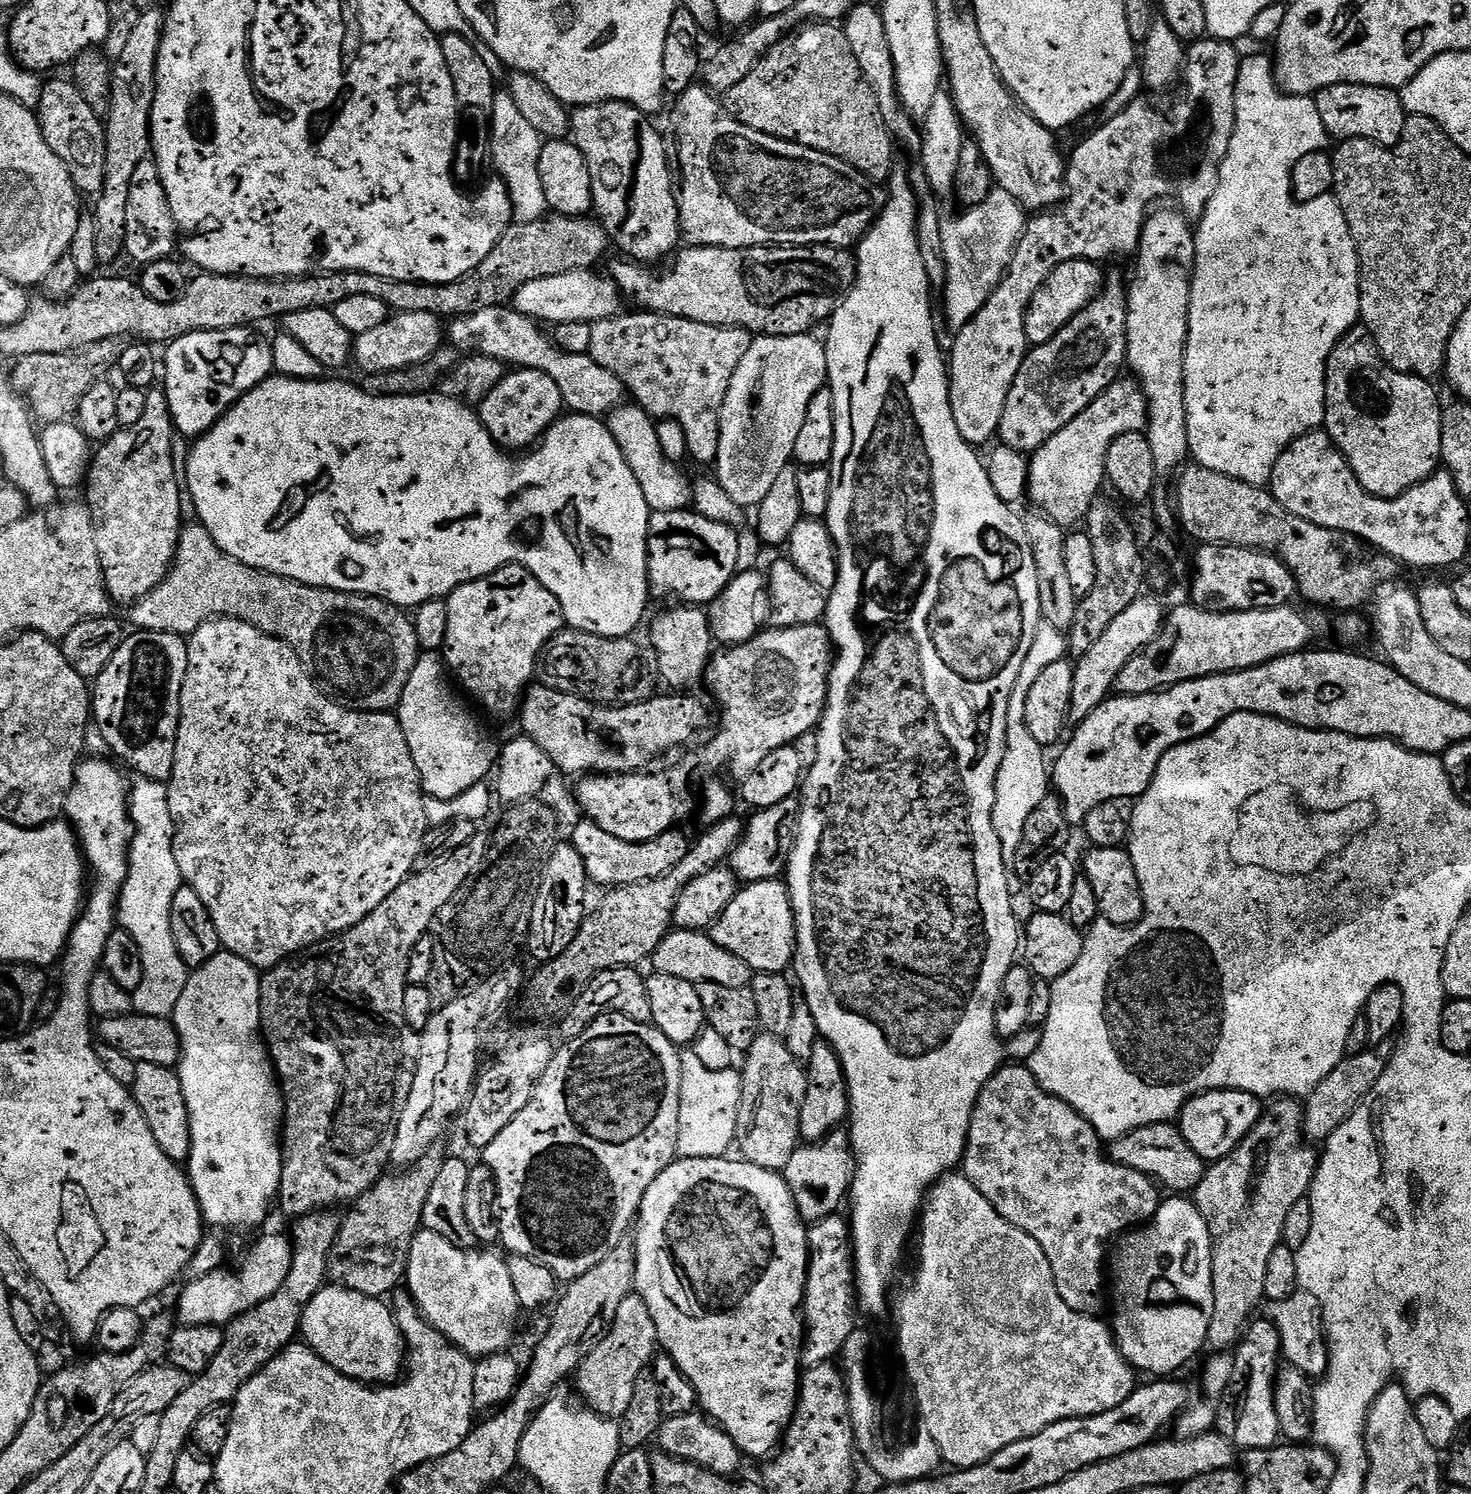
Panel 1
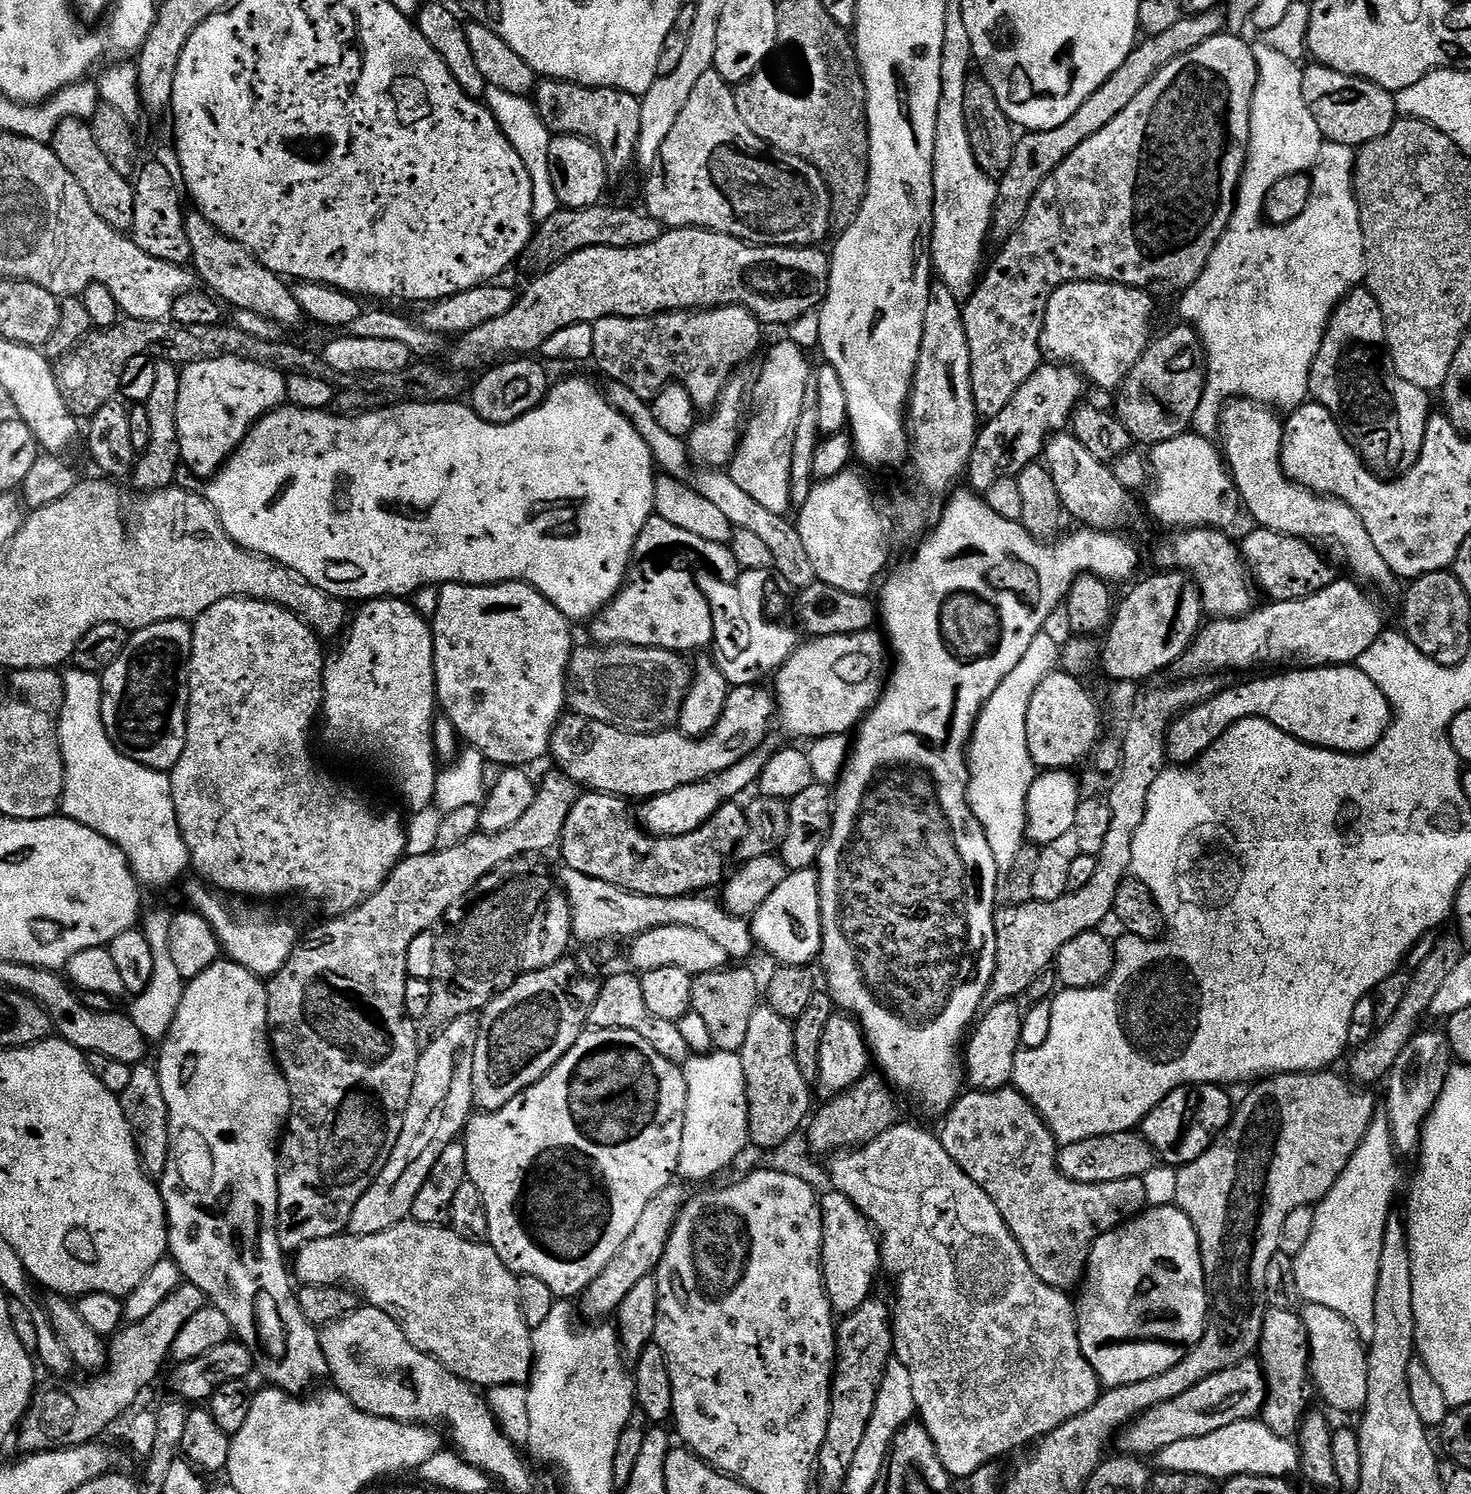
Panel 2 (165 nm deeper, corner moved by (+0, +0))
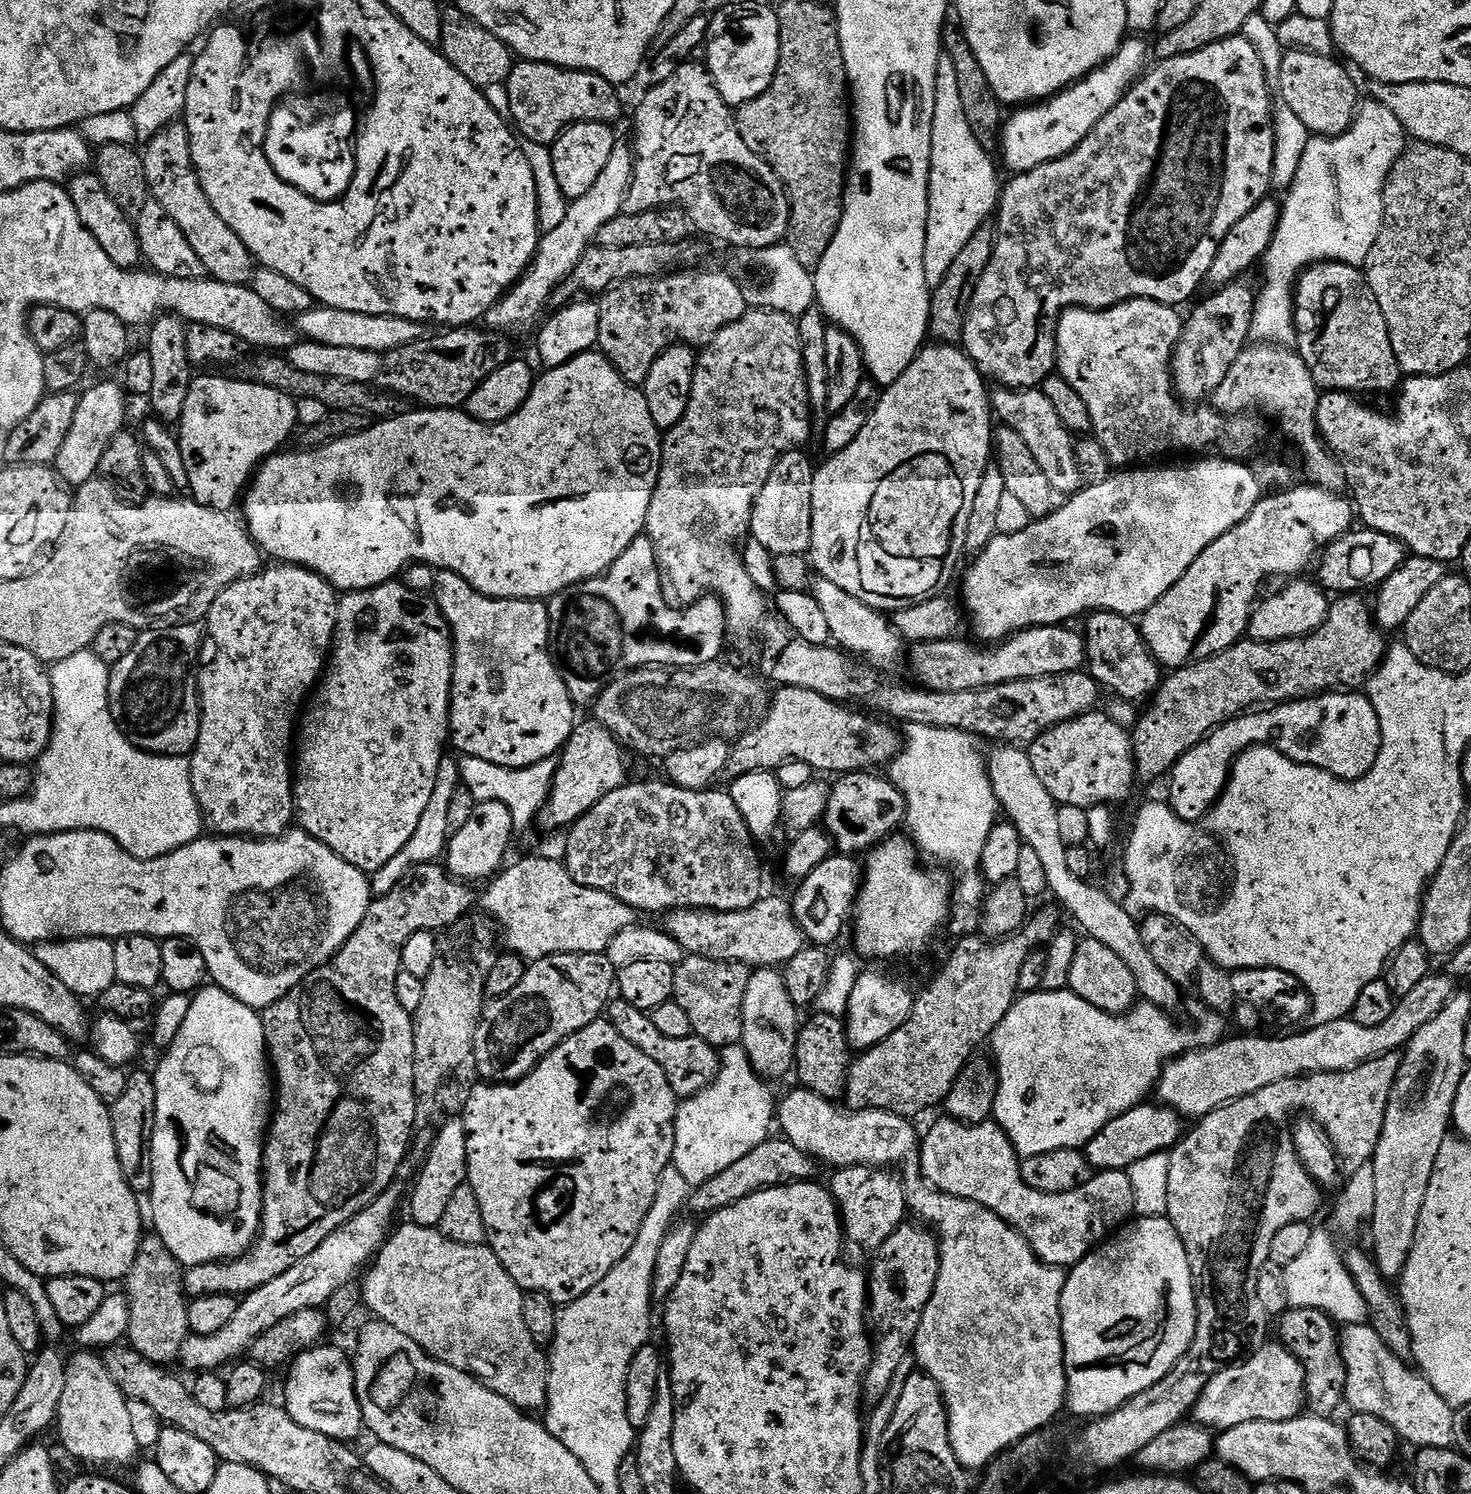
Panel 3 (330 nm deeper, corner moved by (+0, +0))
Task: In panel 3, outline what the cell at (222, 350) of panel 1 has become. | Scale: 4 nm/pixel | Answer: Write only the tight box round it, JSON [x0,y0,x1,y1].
[178,374,297,512]

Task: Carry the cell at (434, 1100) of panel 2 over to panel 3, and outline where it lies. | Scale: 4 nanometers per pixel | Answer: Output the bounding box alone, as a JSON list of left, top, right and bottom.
[179,1188,400,1374]

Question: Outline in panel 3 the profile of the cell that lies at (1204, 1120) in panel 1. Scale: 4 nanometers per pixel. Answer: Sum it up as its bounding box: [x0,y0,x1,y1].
[1082,1102,1186,1172]

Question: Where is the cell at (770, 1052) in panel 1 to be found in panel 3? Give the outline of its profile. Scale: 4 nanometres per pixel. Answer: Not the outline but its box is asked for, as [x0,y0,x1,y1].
[742,968,801,1081]

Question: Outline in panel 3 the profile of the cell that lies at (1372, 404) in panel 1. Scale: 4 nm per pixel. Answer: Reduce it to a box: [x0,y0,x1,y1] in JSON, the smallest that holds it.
[1294,262,1402,392]

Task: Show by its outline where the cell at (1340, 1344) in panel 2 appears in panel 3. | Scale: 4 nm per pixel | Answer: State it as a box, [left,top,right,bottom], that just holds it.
[1340,1324,1454,1449]

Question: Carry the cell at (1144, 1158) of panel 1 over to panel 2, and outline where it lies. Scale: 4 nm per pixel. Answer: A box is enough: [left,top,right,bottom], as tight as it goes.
[1056,1131,1157,1184]

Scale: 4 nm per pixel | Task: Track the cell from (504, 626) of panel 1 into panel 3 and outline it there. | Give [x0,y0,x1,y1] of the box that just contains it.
[434,571,578,768]

